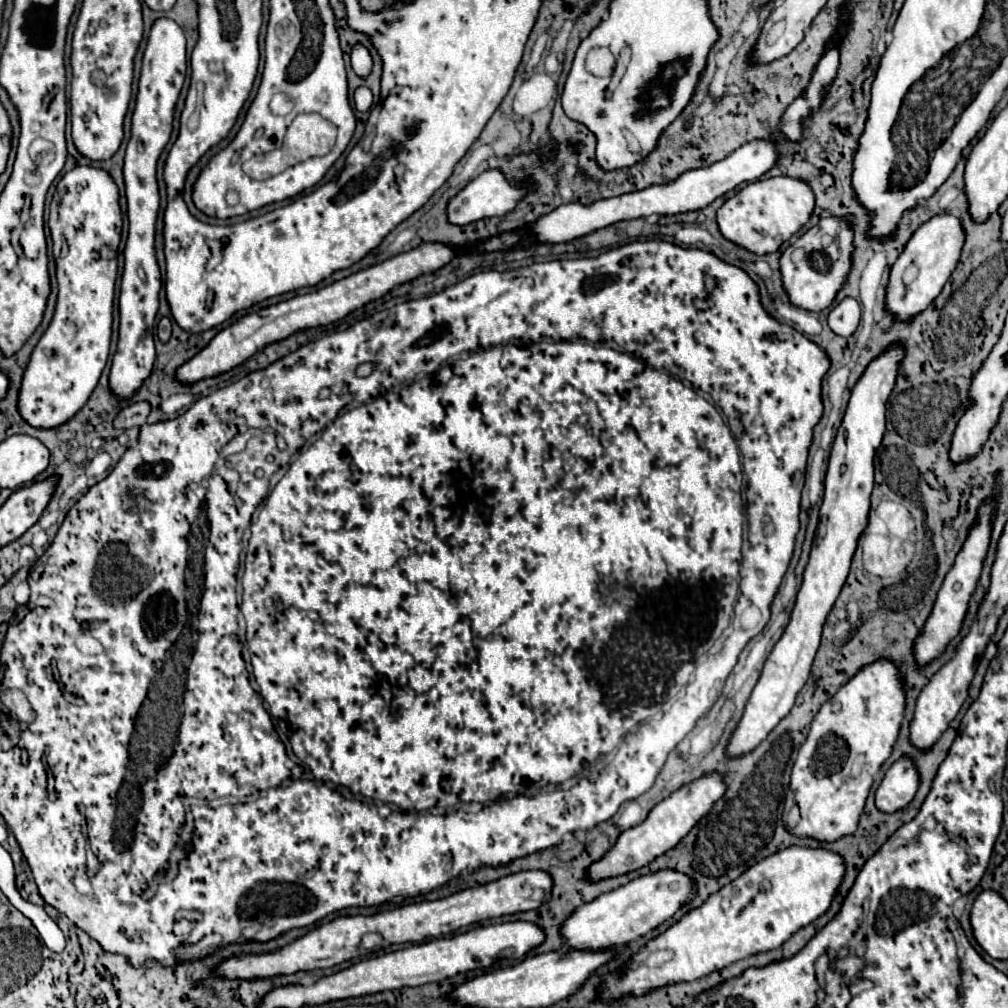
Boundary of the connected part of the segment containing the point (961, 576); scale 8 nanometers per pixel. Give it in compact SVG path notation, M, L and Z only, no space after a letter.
M985 502L981 506L981 510L979 510L979 522L971 528L969 538L963 544L963 550L959 552L959 556L955 560L955 566L945 576L945 582L943 582L943 586L941 586L941 590L937 594L937 600L935 600L933 612L931 612L927 624L925 624L925 630L923 630L923 634L915 642L915 658L917 658L917 662L921 666L925 666L927 662L931 662L935 656L939 656L945 650L947 642L959 634L963 616L967 612L967 602L969 602L969 598L971 598L971 594L975 590L977 578L981 574L983 558L985 558L985 552L987 552L987 546L989 546L991 518L993 518L993 502Z

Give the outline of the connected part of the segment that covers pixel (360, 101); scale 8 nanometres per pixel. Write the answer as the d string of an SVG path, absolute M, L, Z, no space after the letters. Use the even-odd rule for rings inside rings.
M361 86L361 88L355 90L353 100L355 100L355 108L361 110L361 112L365 112L365 110L369 110L371 104L373 104L373 94L371 94L371 90L369 90L367 86Z

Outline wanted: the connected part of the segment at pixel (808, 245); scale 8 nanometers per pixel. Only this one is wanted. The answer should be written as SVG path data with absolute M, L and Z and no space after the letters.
M835 216L821 218L817 226L799 236L799 240L781 254L783 286L793 306L809 312L821 312L833 304L841 286L845 286L853 264L855 246L851 222L853 216L847 216L847 220L835 220Z

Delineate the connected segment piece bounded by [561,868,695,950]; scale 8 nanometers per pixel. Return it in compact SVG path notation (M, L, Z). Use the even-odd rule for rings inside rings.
M663 868L659 872L639 876L629 884L613 892L601 894L593 902L583 904L563 924L561 928L563 938L575 950L603 950L603 948L623 946L651 932L665 920L673 918L673 914L677 914L683 906L691 904L693 896L695 896L695 880L683 876L683 872Z

